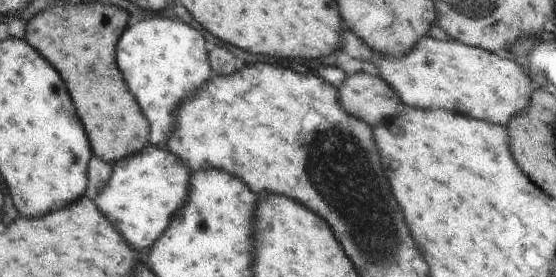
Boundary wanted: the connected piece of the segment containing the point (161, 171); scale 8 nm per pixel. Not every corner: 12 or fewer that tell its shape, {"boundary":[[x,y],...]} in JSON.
{"boundary":[[148,143],[93,201],[146,253],[189,198],[192,171]]}

